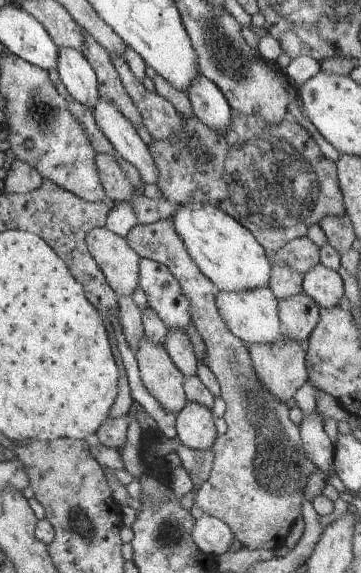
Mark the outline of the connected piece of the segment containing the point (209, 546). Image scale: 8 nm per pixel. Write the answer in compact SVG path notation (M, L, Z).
M209 515L195 520L191 536L202 553L214 557L220 557L228 552L232 548L232 540L235 538L225 521Z

